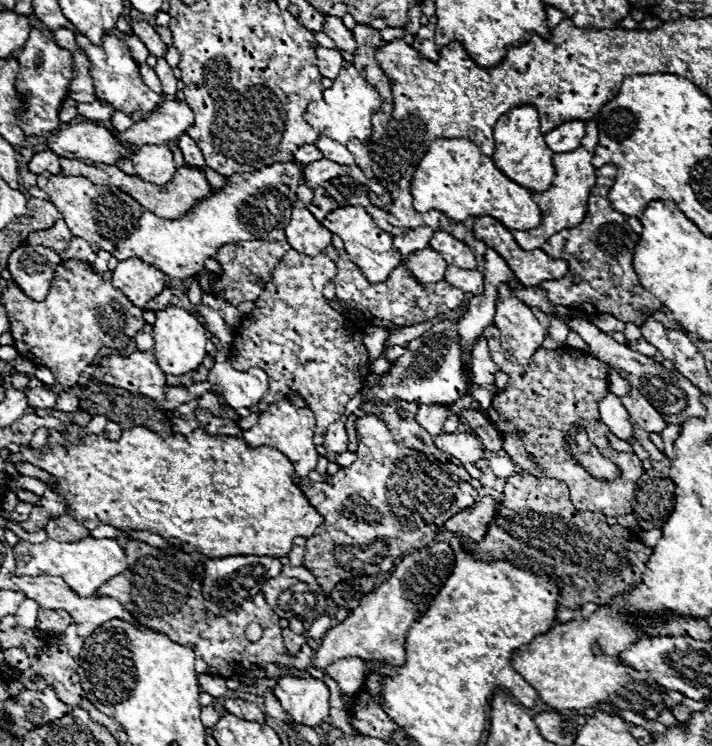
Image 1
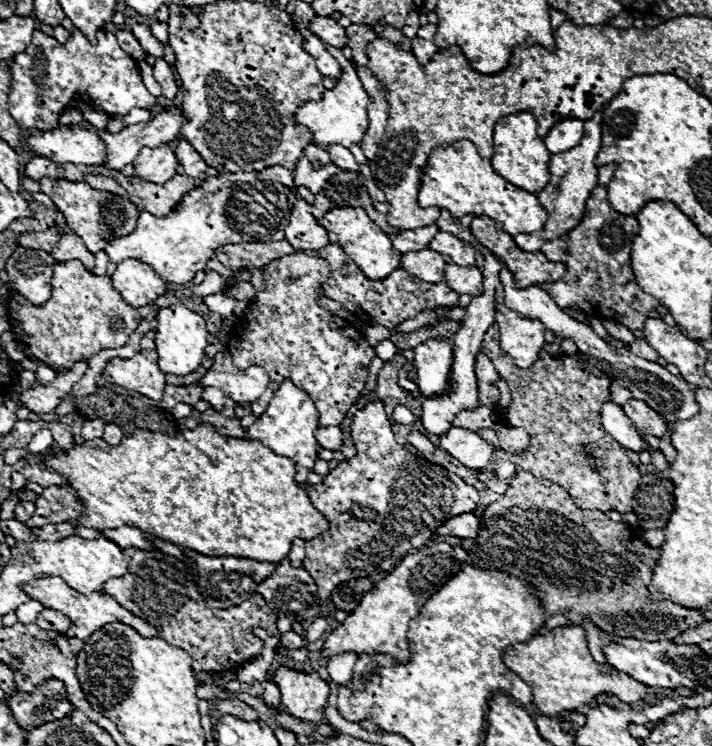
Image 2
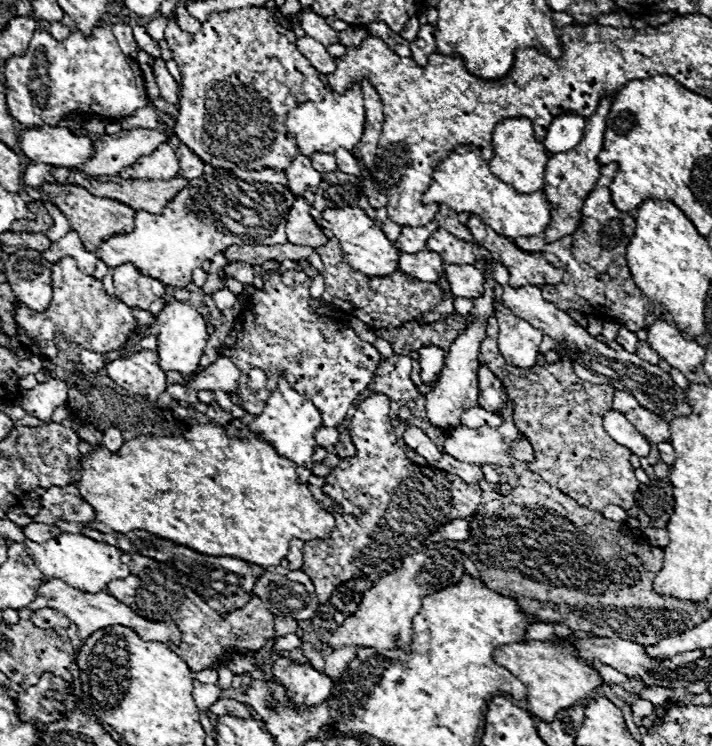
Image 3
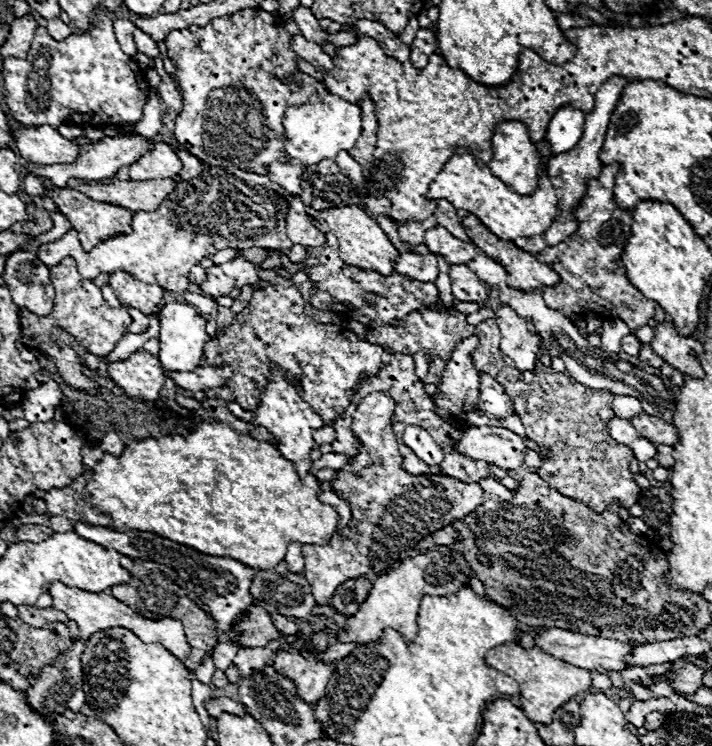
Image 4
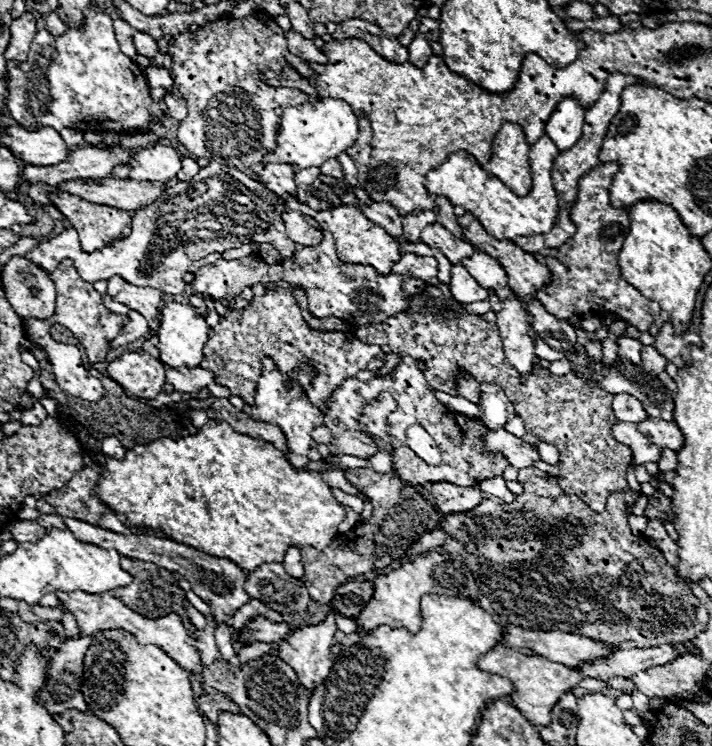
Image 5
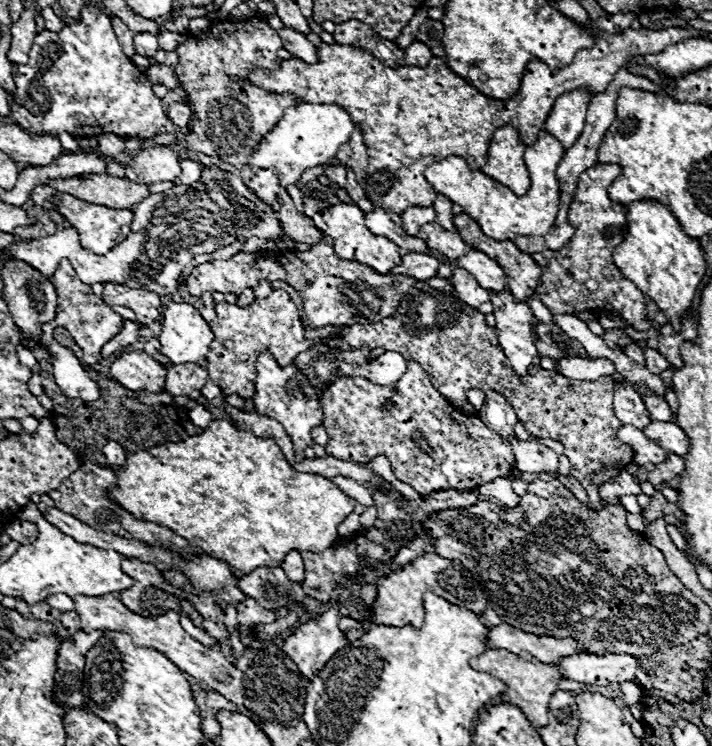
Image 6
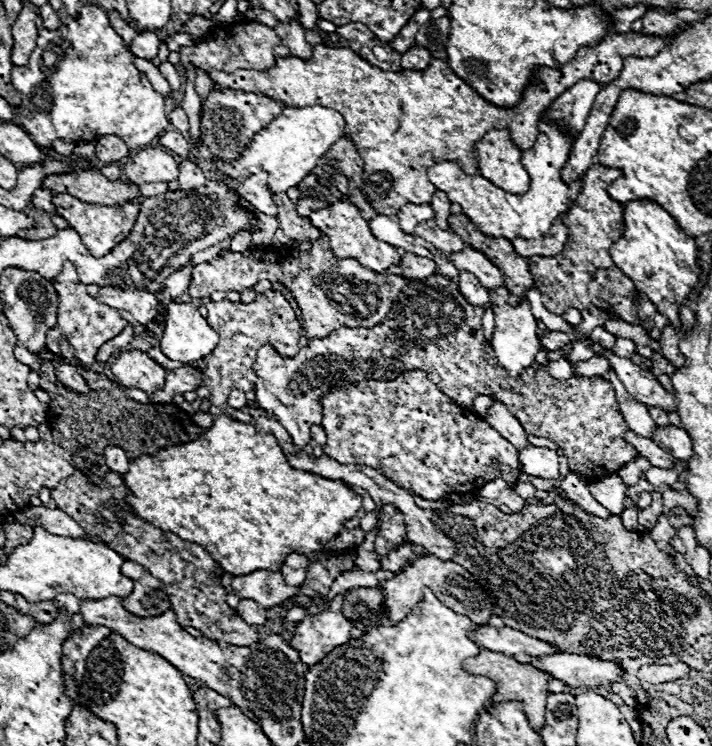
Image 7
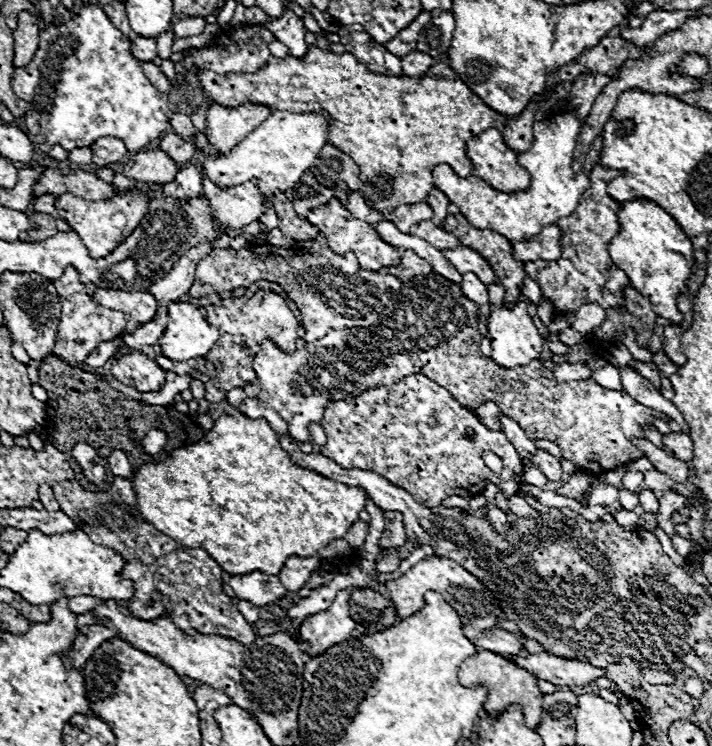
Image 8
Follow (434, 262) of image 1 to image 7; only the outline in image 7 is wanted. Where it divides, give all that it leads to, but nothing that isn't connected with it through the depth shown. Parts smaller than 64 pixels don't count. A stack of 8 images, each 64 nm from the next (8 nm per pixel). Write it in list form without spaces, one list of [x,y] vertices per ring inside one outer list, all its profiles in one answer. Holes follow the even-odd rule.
[[[406,252],[402,256],[400,266],[392,266],[392,268],[388,268],[388,272],[390,274],[400,274],[400,276],[410,278],[410,280],[414,280],[414,278],[418,280],[418,278],[436,274],[436,264],[430,258],[424,258],[424,256],[416,256],[412,252]]]

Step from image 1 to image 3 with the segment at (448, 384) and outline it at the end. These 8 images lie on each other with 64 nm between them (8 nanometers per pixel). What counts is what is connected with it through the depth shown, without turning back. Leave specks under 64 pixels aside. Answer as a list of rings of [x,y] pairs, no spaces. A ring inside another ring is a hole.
[[[428,346],[428,348],[420,348],[418,350],[420,358],[418,362],[422,364],[420,366],[420,376],[422,376],[422,384],[426,386],[434,386],[442,368],[444,368],[444,362],[446,362],[446,356],[444,356],[444,350],[442,348],[436,348],[436,346]]]

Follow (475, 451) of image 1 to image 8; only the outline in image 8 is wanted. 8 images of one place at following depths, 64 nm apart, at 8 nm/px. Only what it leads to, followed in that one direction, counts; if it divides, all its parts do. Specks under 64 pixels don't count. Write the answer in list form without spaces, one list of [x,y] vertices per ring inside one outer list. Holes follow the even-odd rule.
[[[536,450],[536,454],[532,458],[524,460],[524,466],[526,466],[526,470],[538,468],[548,480],[554,480],[554,482],[562,480],[560,460],[556,456],[552,456],[550,452],[546,452],[546,450]]]

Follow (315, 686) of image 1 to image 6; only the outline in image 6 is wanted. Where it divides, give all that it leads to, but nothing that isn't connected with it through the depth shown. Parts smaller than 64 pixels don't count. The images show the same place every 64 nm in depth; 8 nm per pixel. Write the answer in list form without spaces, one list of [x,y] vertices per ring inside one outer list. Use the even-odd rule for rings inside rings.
[[[332,604],[324,614],[320,614],[316,620],[300,624],[284,640],[282,648],[284,648],[286,656],[292,656],[292,662],[300,668],[300,674],[304,674],[304,682],[308,682],[312,676],[316,676],[316,672],[320,672],[320,668],[324,668],[324,664],[330,660],[330,656],[334,652],[338,652],[340,648],[344,648],[344,644],[348,644],[346,634],[338,628],[338,620],[340,620],[338,604]]]

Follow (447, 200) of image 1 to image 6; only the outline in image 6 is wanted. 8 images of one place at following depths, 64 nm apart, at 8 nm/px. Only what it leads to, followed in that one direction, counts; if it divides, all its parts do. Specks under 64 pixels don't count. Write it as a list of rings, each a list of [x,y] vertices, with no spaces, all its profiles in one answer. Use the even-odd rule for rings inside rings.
[[[542,130],[538,140],[528,148],[536,148],[536,176],[532,176],[532,186],[528,194],[520,198],[480,170],[472,170],[468,162],[460,156],[448,156],[432,164],[424,172],[424,176],[438,194],[444,192],[444,196],[448,196],[454,204],[460,204],[464,212],[480,224],[486,236],[492,236],[494,240],[514,240],[516,236],[544,236],[554,226],[558,214],[560,188],[556,180],[556,168],[564,156],[564,148],[546,130]]]

